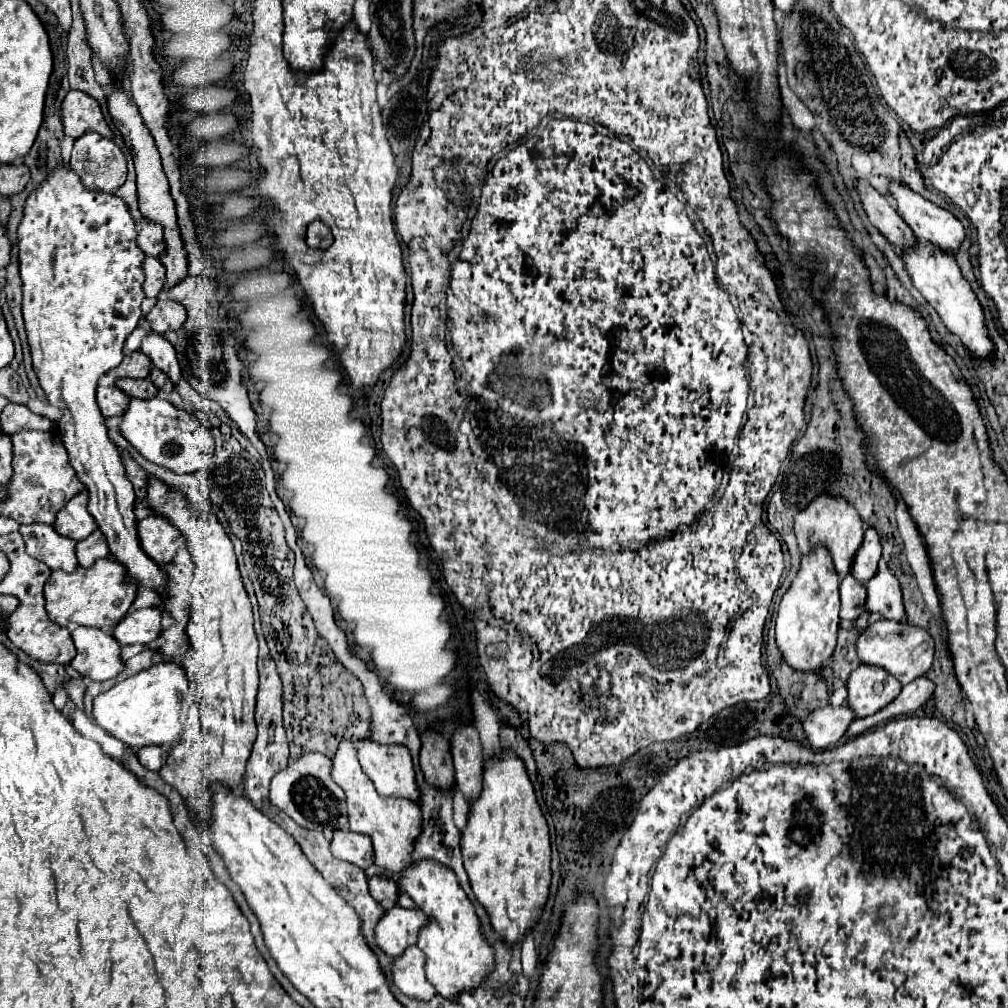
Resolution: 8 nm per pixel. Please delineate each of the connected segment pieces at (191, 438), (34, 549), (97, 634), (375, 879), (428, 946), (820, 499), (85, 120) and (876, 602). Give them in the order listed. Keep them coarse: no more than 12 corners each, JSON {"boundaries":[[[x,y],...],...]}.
{"boundaries":[[[160,396],[132,398],[120,432],[178,474],[206,470],[210,428]],[[48,524],[20,526],[26,552],[50,570],[78,568],[76,542]],[[78,626],[70,666],[84,678],[116,678],[124,662],[110,632]],[[386,876],[368,880],[376,902],[398,900],[398,886]],[[422,860],[400,890],[428,916],[426,978],[456,1002],[494,970],[456,874]],[[822,492],[794,516],[802,554],[826,546],[850,574],[864,522],[842,496]],[[80,90],[62,102],[64,132],[112,138],[100,104]],[[892,570],[868,582],[868,612],[906,620],[900,584]]]}

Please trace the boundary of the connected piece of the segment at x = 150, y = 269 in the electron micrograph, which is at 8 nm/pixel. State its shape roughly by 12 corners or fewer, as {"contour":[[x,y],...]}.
{"contour":[[144,258],[146,298],[158,298],[166,282],[162,262]]}

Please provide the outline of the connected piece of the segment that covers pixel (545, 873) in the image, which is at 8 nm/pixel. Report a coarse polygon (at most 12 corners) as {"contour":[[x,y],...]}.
{"contour":[[512,750],[484,762],[460,848],[496,934],[522,940],[552,874]]}

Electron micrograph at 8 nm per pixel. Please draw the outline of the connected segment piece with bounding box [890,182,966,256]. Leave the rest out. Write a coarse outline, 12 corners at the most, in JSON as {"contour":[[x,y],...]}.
{"contour":[[898,182],[892,198],[916,238],[956,254],[966,230],[952,212]]}

